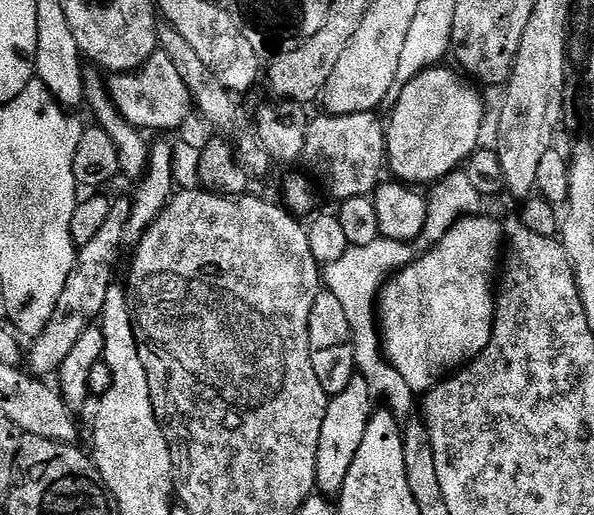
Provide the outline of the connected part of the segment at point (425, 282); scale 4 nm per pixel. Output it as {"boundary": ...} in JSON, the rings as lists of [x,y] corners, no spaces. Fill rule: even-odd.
{"boundary":[[[489,214],[464,216],[440,243],[387,281],[378,303],[382,349],[416,394],[429,392],[488,346],[494,329],[496,269],[503,252],[504,232],[502,236],[501,226]]]}

